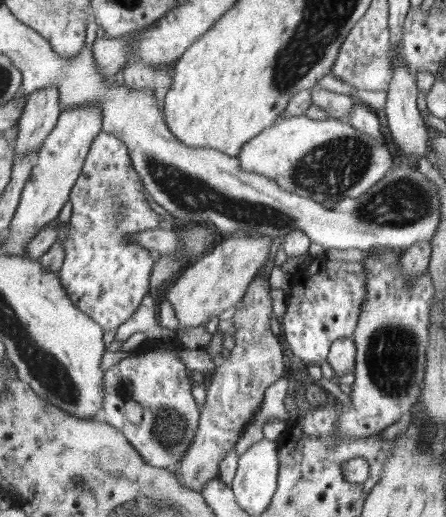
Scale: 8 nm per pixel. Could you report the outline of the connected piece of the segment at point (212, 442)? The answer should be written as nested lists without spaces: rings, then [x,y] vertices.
[[[264,268],[255,277],[251,287],[247,289],[242,304],[236,307],[236,312],[232,318],[233,326],[237,328],[235,331],[235,346],[230,351],[226,361],[221,363],[216,372],[211,375],[211,381],[207,387],[207,402],[205,406],[201,406],[202,414],[200,415],[198,431],[186,455],[180,460],[180,465],[176,472],[178,479],[185,486],[199,492],[202,492],[205,484],[219,478],[223,459],[233,450],[235,442],[242,437],[247,426],[251,424],[252,418],[255,416],[261,402],[263,402],[263,398],[265,398],[265,390],[268,390],[271,384],[281,380],[283,374],[285,374],[285,368],[287,368],[285,366],[283,348],[281,342],[279,342],[281,335],[275,335],[271,332],[271,318],[275,317],[274,300],[271,297],[270,276],[263,278],[261,275]]]

